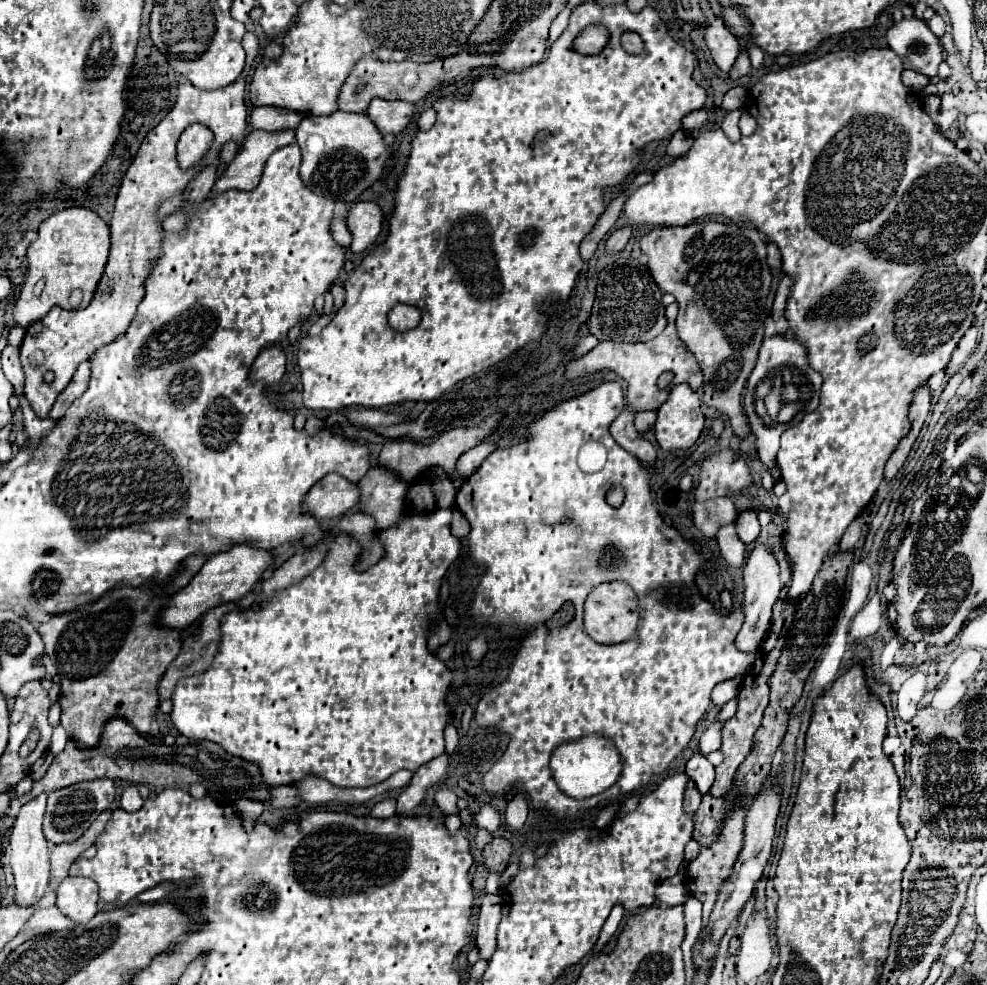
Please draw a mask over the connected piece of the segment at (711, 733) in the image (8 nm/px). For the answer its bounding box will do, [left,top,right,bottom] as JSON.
[698,721,724,755]

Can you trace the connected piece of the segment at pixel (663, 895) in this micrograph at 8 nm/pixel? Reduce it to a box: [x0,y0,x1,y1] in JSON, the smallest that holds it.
[656,873,688,905]

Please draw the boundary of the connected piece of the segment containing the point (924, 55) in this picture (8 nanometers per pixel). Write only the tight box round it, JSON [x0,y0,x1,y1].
[886,19,942,77]

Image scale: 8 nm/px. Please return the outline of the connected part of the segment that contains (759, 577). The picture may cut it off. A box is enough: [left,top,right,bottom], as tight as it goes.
[736,545,782,653]

